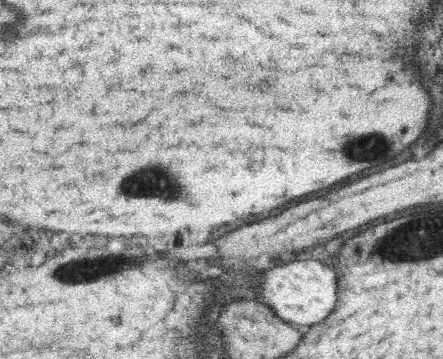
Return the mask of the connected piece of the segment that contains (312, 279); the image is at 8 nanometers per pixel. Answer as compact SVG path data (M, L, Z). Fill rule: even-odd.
M303 260L303 262L285 263L285 266L279 264L256 275L259 279L254 280L261 288L261 292L256 294L255 300L267 303L285 322L300 326L302 329L328 319L339 304L339 276L333 268L329 268L323 262Z

